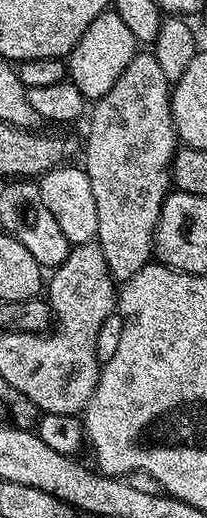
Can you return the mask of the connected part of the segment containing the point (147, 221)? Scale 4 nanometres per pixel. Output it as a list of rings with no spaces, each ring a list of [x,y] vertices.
[[[139,51],[129,67],[121,71],[121,79],[117,79],[117,83],[113,83],[103,98],[89,109],[91,122],[87,125],[87,145],[85,141],[81,149],[81,165],[89,179],[89,187],[93,187],[93,199],[97,203],[97,244],[116,283],[133,279],[133,275],[152,260],[157,219],[168,193],[173,189],[171,160],[181,142],[173,123],[171,91],[172,86],[161,72],[154,52]]]

